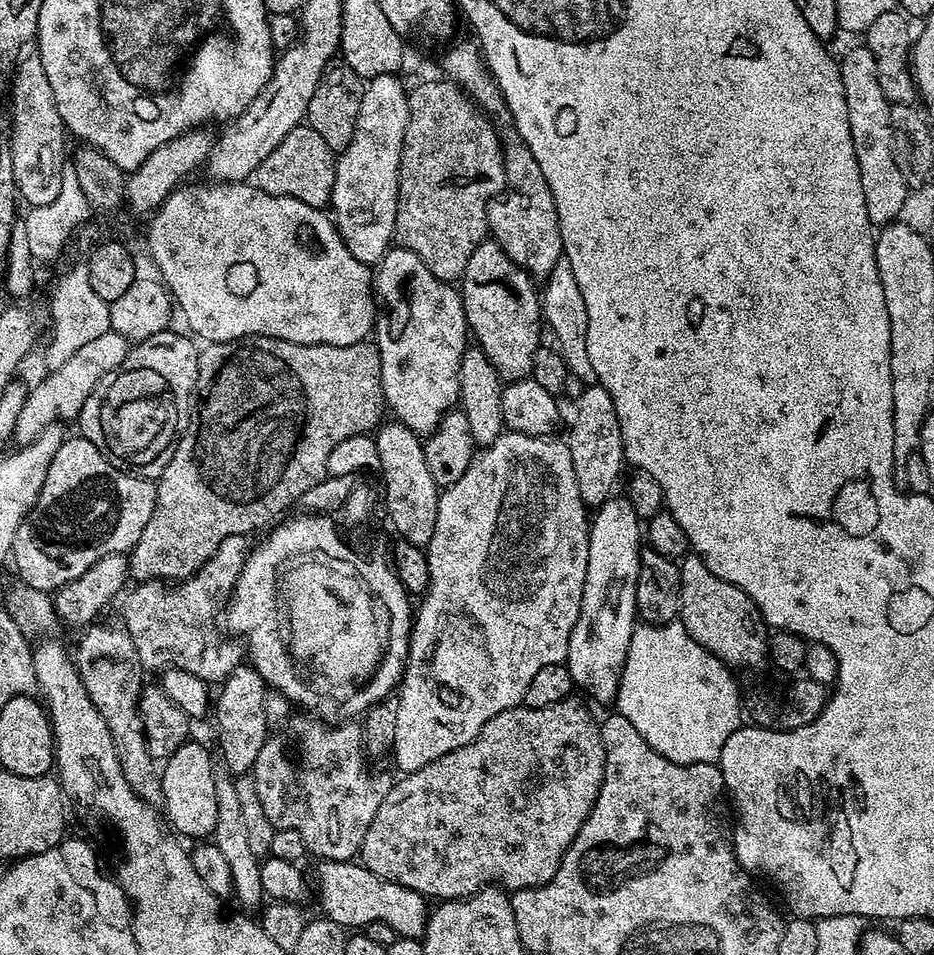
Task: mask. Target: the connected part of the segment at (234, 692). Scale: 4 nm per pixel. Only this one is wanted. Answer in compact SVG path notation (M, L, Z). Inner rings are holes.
M241 662L219 685L220 697L214 700L214 716L220 723L220 756L224 759L223 767L231 772L233 777L251 773L254 762L258 762L258 754L262 746L268 741L270 727L268 728L268 696L270 689L264 679L258 674L258 670L252 668L251 663Z

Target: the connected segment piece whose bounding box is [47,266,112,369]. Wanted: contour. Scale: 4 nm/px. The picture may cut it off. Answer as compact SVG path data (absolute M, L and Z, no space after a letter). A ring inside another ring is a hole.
M87 267L72 268L56 284L56 290L52 294L52 341L48 344L49 369L62 366L66 358L74 354L86 342L94 342L94 338L106 334L111 329L110 310L108 303L90 286L90 274Z

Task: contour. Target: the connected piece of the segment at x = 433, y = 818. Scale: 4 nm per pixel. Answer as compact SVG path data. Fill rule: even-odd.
M570 695L554 706L542 706L541 708L517 706L510 710L502 710L502 714L490 718L490 722L486 722L486 726L476 735L475 740L466 746L462 746L450 754L442 754L442 758L438 758L418 770L401 775L399 777L401 780L397 784L395 781L389 787L387 794L378 806L378 814L374 814L374 822L370 822L370 830L366 830L366 838L358 853L359 863L369 868L374 874L378 874L378 878L389 880L398 886L406 886L425 898L437 896L435 899L440 902L473 896L481 888L489 886L499 885L505 890L515 890L517 888L537 888L550 882L550 878L554 878L570 842L574 842L582 822L586 822L604 781L606 745L600 737L600 724L584 709L585 701L576 699L575 695Z

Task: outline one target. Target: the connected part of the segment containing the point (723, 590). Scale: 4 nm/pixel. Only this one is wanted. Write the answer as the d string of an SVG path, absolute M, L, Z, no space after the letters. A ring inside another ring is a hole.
M698 555L683 557L679 565L682 598L678 620L690 638L733 670L756 668L765 663L768 660L770 629L756 603L738 586L718 578L718 574L714 574Z

